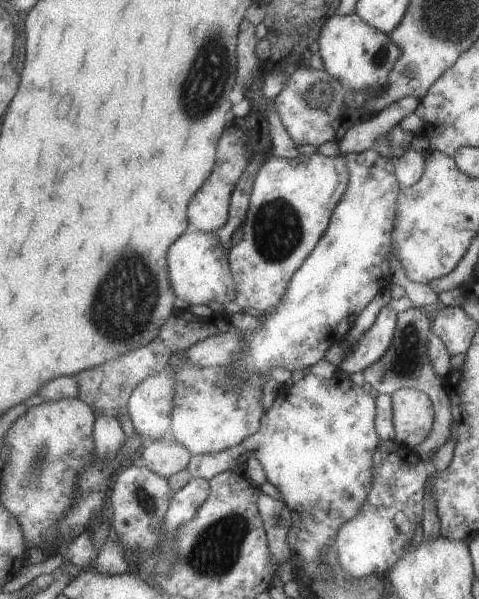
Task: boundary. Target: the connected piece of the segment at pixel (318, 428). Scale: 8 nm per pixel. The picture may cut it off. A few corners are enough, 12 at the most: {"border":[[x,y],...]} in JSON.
{"border":[[341,368],[279,387],[259,432],[255,456],[291,509],[296,568],[324,561],[374,485],[375,393]]}

